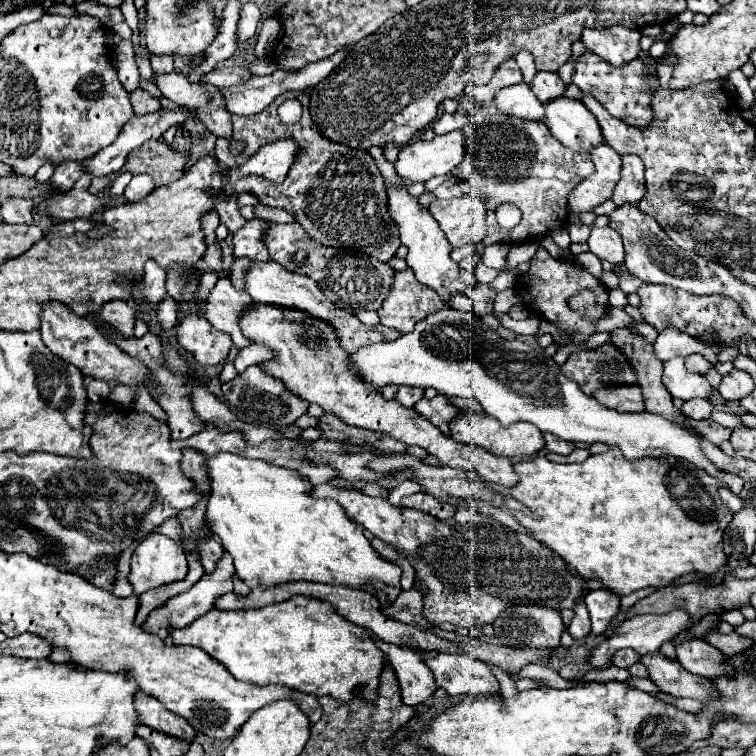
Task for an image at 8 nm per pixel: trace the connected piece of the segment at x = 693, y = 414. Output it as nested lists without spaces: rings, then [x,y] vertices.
[[[693,398],[693,400],[687,400],[681,408],[681,412],[687,416],[687,418],[693,418],[693,420],[707,420],[711,416],[711,410],[713,406],[703,400],[703,398]]]

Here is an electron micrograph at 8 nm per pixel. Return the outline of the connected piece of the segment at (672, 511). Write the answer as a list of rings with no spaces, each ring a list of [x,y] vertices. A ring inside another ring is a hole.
[[[619,448],[589,456],[581,464],[557,464],[545,456],[535,456],[515,464],[515,472],[521,480],[515,488],[507,490],[507,494],[537,514],[537,522],[525,522],[537,540],[545,542],[587,580],[595,578],[617,596],[627,596],[641,588],[669,586],[685,574],[715,574],[727,562],[723,552],[723,526],[731,522],[731,512],[719,498],[723,482],[715,480],[715,488],[703,484],[711,494],[711,508],[683,510],[667,488],[671,470],[673,466],[667,458],[641,458],[629,462]]]

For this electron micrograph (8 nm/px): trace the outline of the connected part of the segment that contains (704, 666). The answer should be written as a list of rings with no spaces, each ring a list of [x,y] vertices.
[[[687,640],[677,646],[677,660],[685,670],[713,680],[713,676],[733,676],[725,656],[705,640]]]

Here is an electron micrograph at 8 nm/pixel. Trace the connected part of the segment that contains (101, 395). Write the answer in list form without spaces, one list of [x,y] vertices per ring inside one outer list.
[[[93,379],[86,387],[87,399],[92,402],[107,400],[110,391],[107,382]]]

